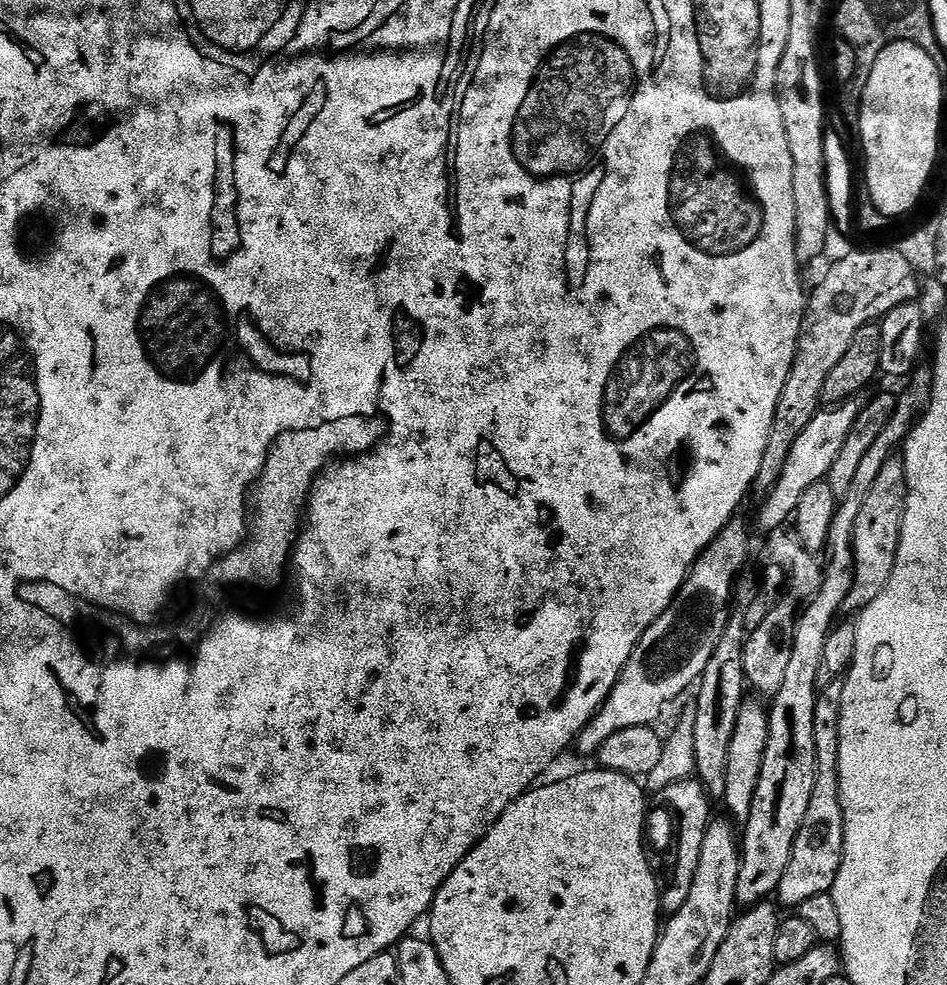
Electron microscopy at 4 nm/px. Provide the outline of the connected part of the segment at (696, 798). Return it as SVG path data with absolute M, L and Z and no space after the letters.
M699 779L682 780L668 785L662 792L661 803L675 816L674 818L674 853L676 865L672 868L672 881L662 888L660 907L671 914L682 910L682 902L690 898L690 886L694 886L694 874L698 870L698 857L702 854L705 832L712 821L710 814L711 797Z

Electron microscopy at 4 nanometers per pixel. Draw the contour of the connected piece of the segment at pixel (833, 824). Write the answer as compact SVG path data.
M843 679L835 680L832 685L819 693L816 701L814 794L810 794L810 810L806 810L802 830L798 830L798 838L794 838L794 854L790 854L790 866L786 866L786 874L782 874L782 882L776 891L779 903L785 909L788 907L788 910L799 909L802 902L807 902L818 894L831 893L834 882L838 878L838 870L842 866L844 815L840 801L838 750L840 749L840 707L843 689Z

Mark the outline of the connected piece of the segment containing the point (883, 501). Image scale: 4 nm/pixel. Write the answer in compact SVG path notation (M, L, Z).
M890 459L886 466L882 466L878 479L870 485L858 518L854 521L854 582L850 586L850 594L846 594L843 607L845 613L859 613L861 608L870 606L870 602L874 602L882 590L886 590L886 582L890 582L890 574L894 574L907 497L908 483L903 459Z

